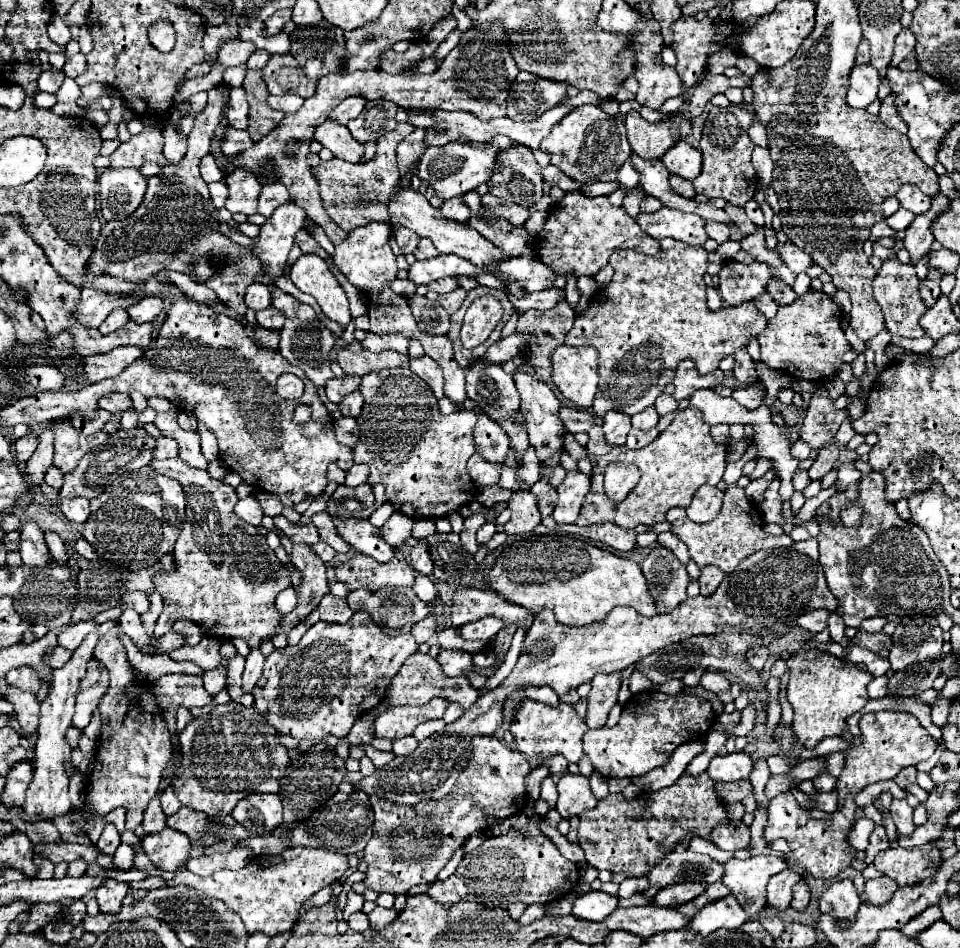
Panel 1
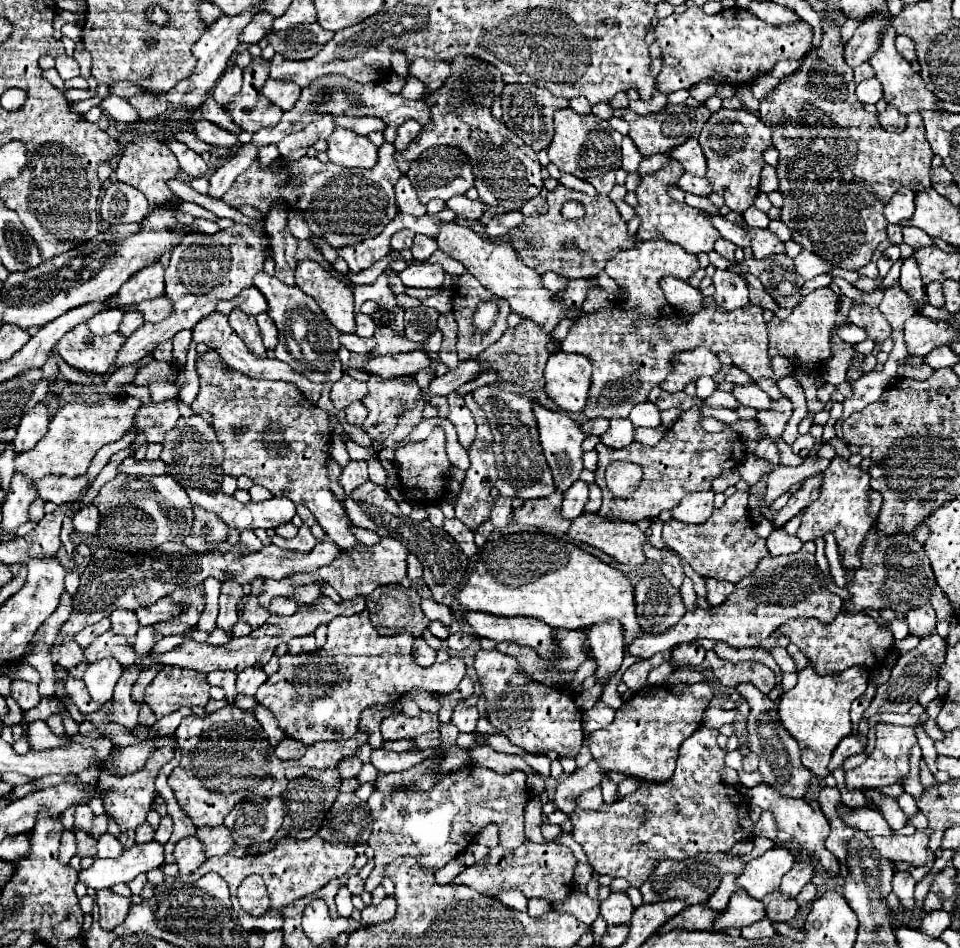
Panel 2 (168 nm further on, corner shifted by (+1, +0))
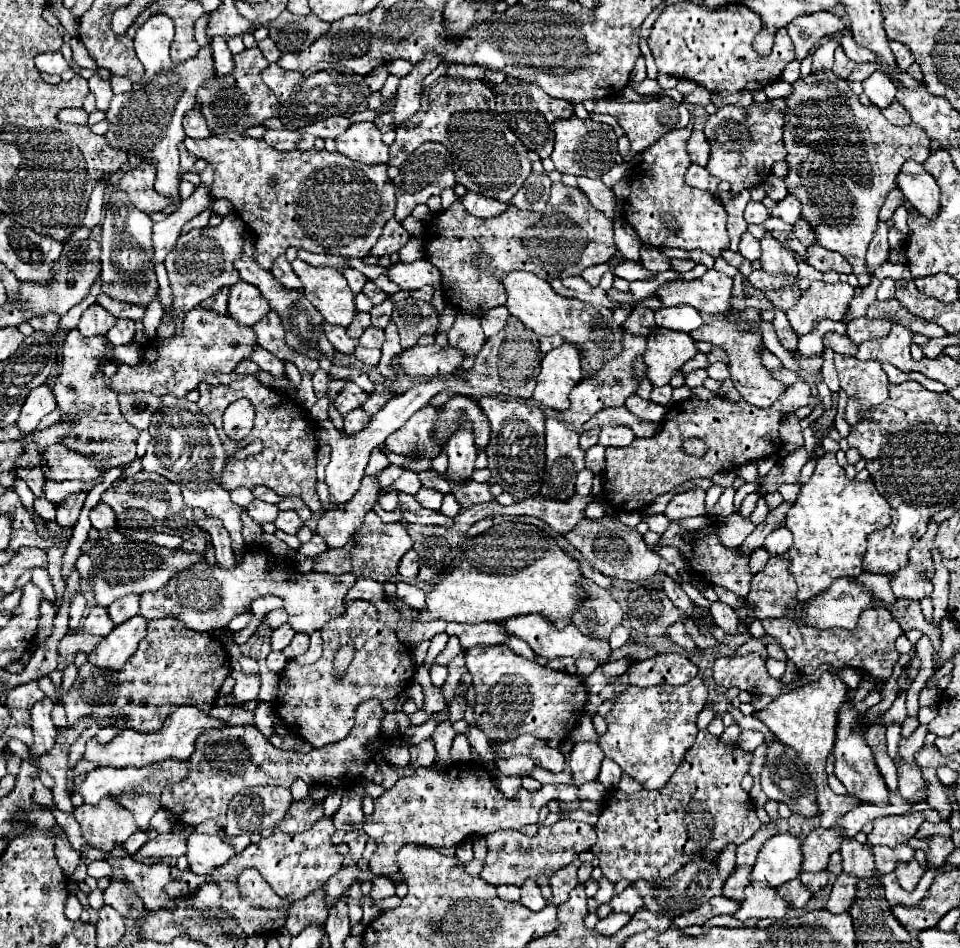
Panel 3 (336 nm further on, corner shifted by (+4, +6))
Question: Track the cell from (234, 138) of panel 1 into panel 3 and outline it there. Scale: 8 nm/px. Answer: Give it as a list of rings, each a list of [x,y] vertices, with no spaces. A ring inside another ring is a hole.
[[[194,108],[192,112],[188,112],[184,116],[184,132],[188,138],[208,138],[212,132],[208,130],[206,122],[204,122],[204,116],[200,114],[198,108]]]

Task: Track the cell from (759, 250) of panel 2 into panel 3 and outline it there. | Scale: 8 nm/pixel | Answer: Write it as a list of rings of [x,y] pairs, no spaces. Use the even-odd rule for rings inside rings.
[[[768,232],[762,238],[762,268],[768,274],[790,274],[790,276],[798,276],[798,262],[792,258],[792,254],[788,250],[784,250]]]

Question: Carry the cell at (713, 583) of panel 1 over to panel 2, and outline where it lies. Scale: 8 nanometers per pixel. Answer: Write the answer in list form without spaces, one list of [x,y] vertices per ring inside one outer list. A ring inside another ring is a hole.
[[[707,578],[705,580],[705,586],[707,586],[707,602],[717,606],[721,604],[723,600],[727,600],[727,596],[733,592],[733,584],[725,582],[725,580],[715,580],[715,578]]]

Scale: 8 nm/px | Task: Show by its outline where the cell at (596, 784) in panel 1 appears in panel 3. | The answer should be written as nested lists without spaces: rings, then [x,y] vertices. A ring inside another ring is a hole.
[[[452,764],[444,772],[418,768],[414,778],[402,778],[396,786],[374,800],[374,814],[366,818],[362,830],[376,840],[378,848],[370,858],[370,870],[376,874],[396,874],[396,854],[404,844],[420,846],[456,846],[468,836],[486,836],[496,830],[520,830],[524,824],[536,824],[538,810],[550,800],[578,800],[576,786],[548,784],[538,792],[520,790],[516,800],[502,796],[490,776],[470,776],[470,766]]]

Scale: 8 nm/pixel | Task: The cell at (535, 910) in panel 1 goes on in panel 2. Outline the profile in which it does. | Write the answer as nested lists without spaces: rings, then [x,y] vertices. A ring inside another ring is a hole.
[[[529,900],[529,910],[527,910],[529,916],[537,918],[537,916],[549,912],[549,910],[551,910],[551,904],[547,900]]]

